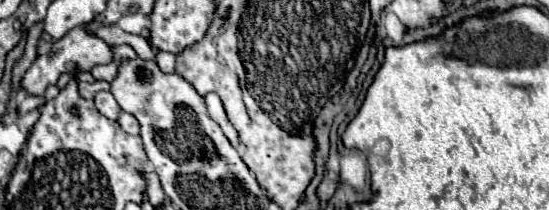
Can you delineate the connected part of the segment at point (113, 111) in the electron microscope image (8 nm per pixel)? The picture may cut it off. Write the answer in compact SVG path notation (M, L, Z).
M98 92L98 94L94 96L94 104L96 104L96 110L98 110L102 116L106 116L106 118L110 118L110 120L116 120L116 118L118 118L120 106L116 104L116 100L114 100L114 96L112 96L110 92Z

